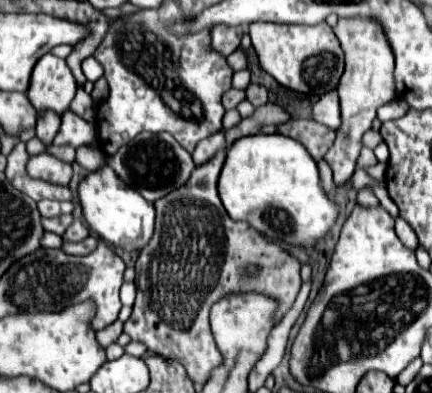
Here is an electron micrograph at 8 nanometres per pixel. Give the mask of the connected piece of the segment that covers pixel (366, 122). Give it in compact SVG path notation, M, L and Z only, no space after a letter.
M342 17L334 27L334 33L346 55L346 69L338 83L340 93L340 109L342 109L342 125L336 131L336 141L324 155L324 161L330 165L334 173L334 181L350 179L356 167L356 159L362 147L362 135L372 127L376 117L376 109L396 97L394 87L394 53L384 35L382 25L368 17Z

